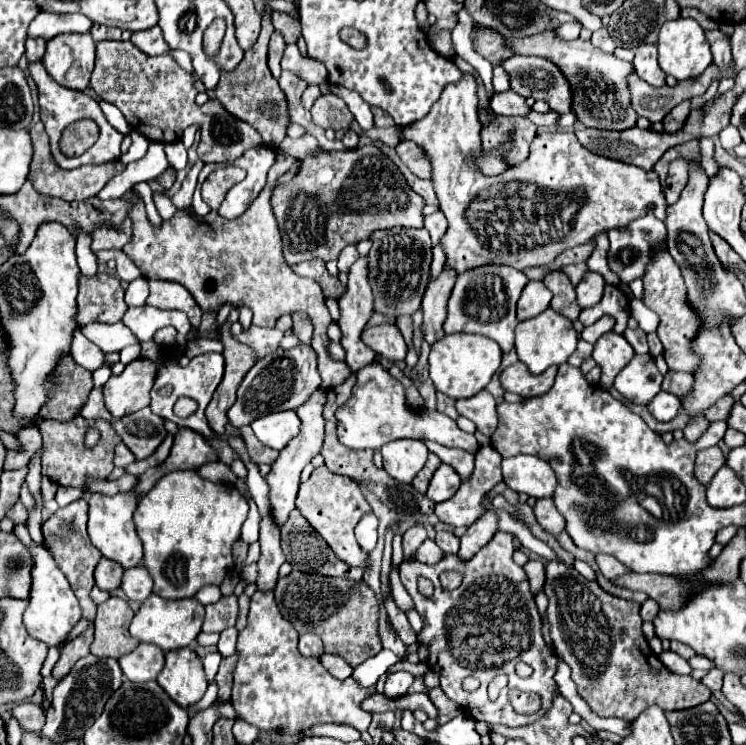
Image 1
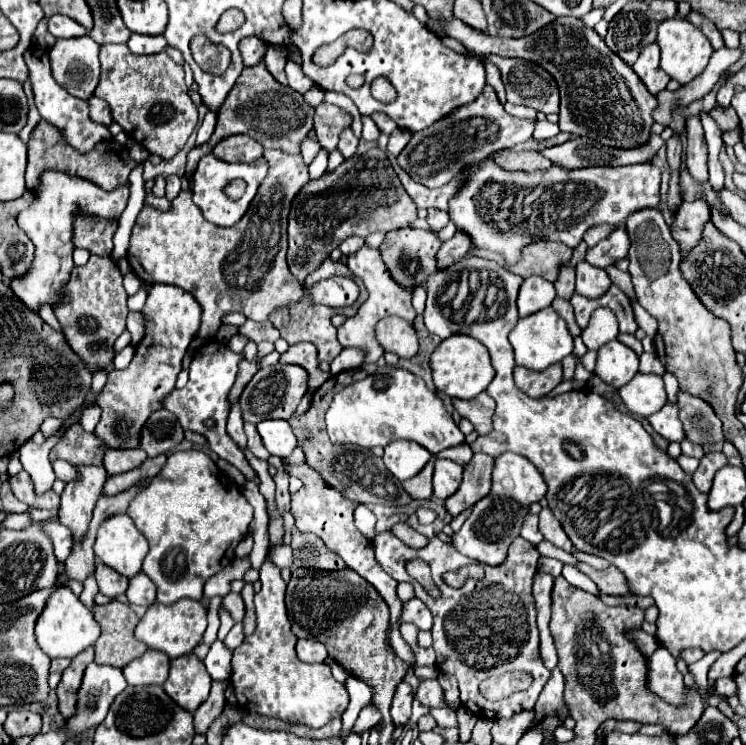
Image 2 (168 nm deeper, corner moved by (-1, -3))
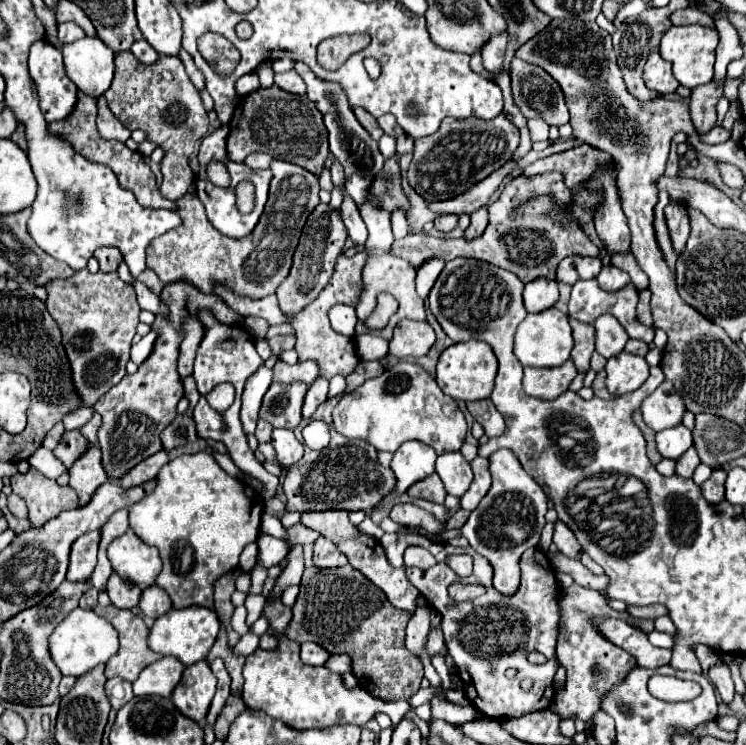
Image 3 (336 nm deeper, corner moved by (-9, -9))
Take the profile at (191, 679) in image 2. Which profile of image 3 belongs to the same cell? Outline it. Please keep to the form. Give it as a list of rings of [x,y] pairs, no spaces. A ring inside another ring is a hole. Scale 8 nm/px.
[[[199,661],[185,669],[179,685],[171,695],[171,701],[185,717],[203,723],[215,695],[215,685],[217,677],[213,675],[211,667],[205,661]]]

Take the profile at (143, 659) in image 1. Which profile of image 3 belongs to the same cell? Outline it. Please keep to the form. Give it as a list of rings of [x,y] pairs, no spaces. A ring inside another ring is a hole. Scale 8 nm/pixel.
[[[163,657],[157,663],[151,663],[143,669],[139,679],[133,683],[133,693],[141,695],[159,695],[171,697],[171,691],[179,683],[185,667],[175,657]]]

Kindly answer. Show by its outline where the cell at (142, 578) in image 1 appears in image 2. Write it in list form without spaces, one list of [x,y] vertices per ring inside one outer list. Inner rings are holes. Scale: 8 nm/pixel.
[[[137,573],[137,575],[129,581],[127,599],[129,599],[129,603],[149,607],[149,605],[155,601],[155,583],[153,583],[145,573]]]

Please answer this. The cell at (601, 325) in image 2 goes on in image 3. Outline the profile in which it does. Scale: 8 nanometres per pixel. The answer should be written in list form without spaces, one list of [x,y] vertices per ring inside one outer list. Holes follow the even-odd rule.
[[[611,315],[599,317],[599,321],[595,321],[595,329],[597,329],[597,333],[595,333],[595,337],[597,337],[595,345],[597,347],[595,347],[595,351],[599,355],[603,355],[605,359],[611,359],[617,353],[621,353],[625,343],[629,341],[629,337],[623,331],[623,327],[619,325],[619,321],[615,321],[615,317],[611,317]]]

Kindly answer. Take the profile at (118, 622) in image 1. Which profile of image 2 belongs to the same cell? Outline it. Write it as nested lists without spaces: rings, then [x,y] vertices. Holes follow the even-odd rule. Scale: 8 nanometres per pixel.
[[[117,599],[107,605],[97,605],[95,621],[101,627],[101,635],[95,641],[95,663],[123,669],[129,661],[147,651],[147,645],[133,637],[139,619],[129,605],[119,603]]]

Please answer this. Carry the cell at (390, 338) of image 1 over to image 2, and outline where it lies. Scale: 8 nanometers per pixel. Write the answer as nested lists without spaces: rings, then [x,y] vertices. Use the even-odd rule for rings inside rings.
[[[399,317],[381,319],[375,327],[375,335],[385,351],[391,351],[401,359],[411,359],[419,349],[413,325]]]

